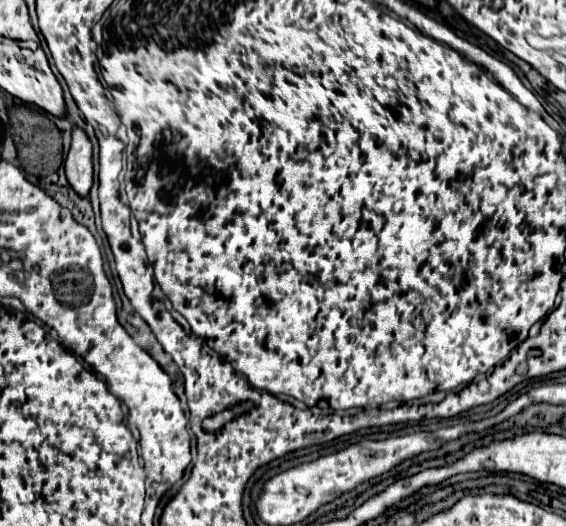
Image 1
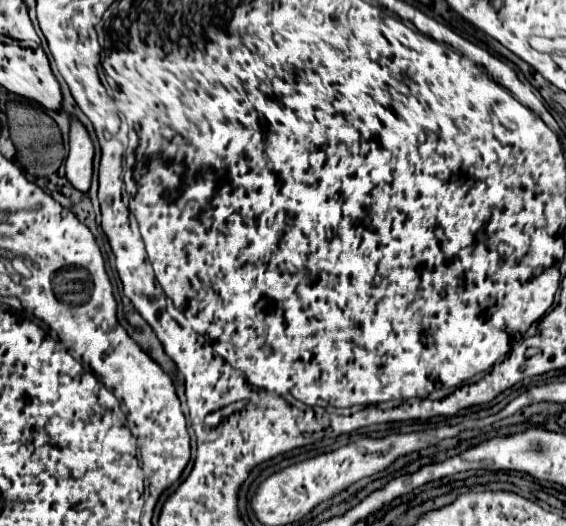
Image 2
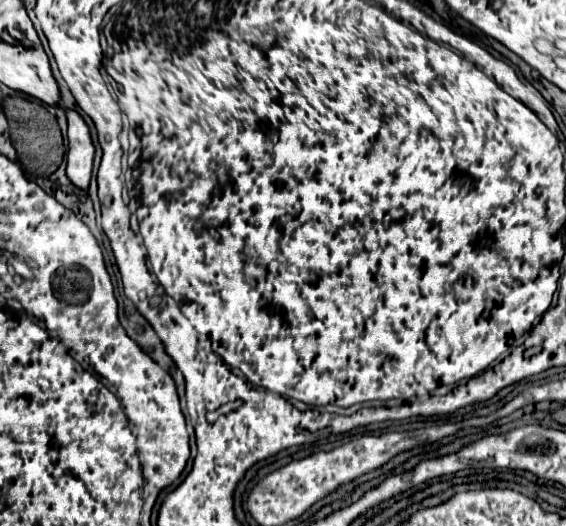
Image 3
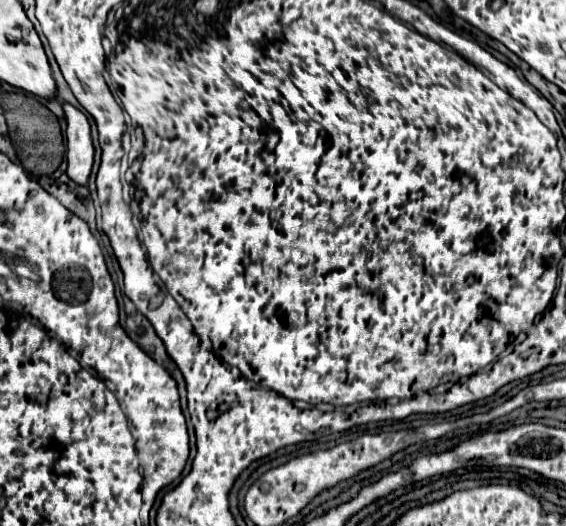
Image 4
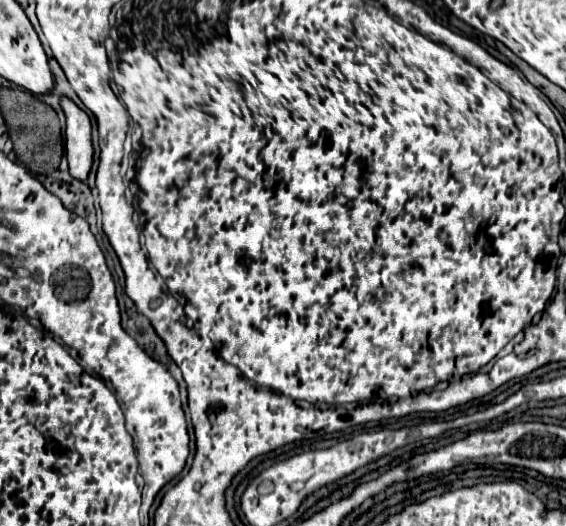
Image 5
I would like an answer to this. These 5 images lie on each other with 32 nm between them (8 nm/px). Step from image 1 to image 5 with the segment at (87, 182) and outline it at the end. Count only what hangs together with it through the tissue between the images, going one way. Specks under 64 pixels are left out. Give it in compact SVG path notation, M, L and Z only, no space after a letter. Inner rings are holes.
M62 96L60 104L66 114L66 158L70 174L78 180L86 180L94 154L90 140L90 118L68 96Z

